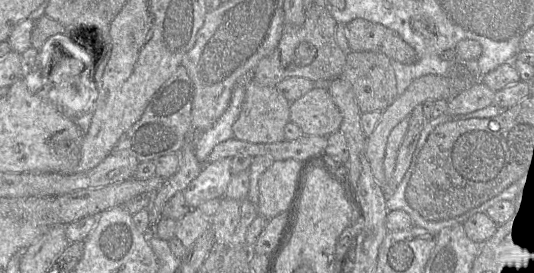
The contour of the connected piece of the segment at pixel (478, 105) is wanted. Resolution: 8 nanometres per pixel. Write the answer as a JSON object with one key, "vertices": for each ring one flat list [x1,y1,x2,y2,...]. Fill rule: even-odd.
{"vertices":[[483,81,463,91,449,101,447,112,451,116,462,116,493,105,496,93]]}

